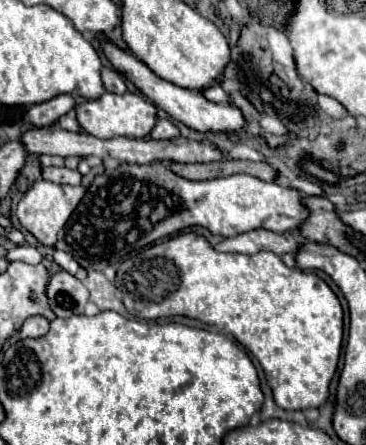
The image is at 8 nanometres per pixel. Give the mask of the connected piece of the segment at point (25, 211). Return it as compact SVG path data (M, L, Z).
M36 180L32 184L32 188L20 200L16 214L20 218L20 224L30 234L34 234L44 246L54 246L56 234L64 228L66 220L76 210L76 206L84 198L84 194L86 194L84 186L64 186L64 184L54 184L54 182L48 182L48 180Z

